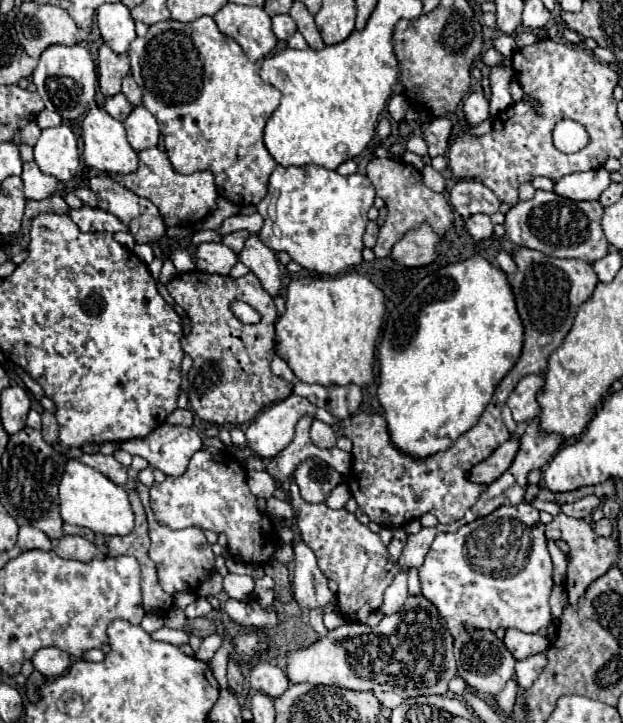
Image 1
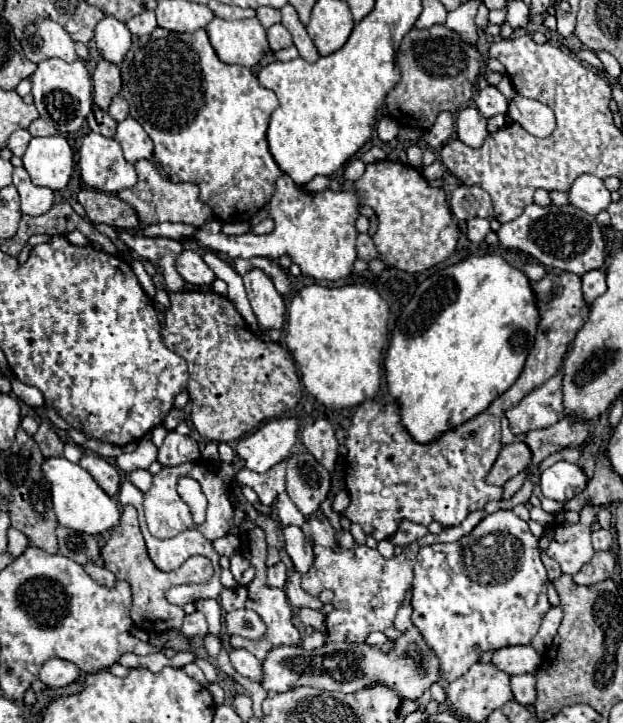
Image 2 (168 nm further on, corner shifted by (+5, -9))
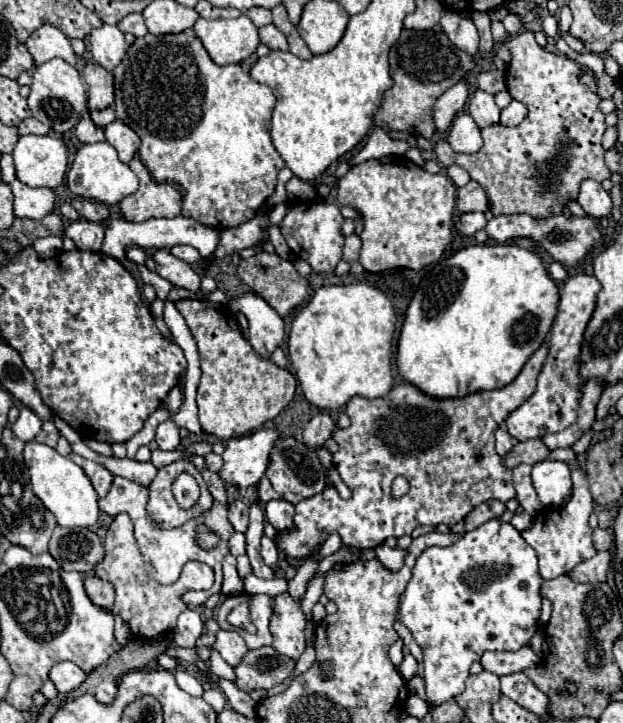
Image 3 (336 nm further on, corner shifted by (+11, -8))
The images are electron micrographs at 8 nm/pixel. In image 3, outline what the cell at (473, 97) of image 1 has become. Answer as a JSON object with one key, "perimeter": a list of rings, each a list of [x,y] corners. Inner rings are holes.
{"perimeter":[[[461,112],[455,120],[453,126],[449,130],[447,142],[451,144],[451,148],[455,152],[461,154],[473,154],[479,152],[483,146],[483,138],[481,138],[481,130],[479,126],[473,122],[473,118],[465,112]]]}

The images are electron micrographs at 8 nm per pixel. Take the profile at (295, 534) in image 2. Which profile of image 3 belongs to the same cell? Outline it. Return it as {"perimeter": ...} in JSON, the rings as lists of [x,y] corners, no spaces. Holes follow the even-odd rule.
{"perimeter":[[[271,500],[265,504],[265,516],[277,532],[293,528],[293,510],[293,504],[289,504],[287,500]]]}

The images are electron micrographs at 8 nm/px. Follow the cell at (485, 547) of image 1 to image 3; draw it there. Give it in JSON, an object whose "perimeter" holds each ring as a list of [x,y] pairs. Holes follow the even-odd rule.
{"perimeter":[[[491,518],[467,532],[451,546],[429,546],[417,558],[413,576],[401,596],[399,618],[411,630],[423,650],[423,678],[427,698],[433,706],[451,700],[465,690],[469,666],[487,650],[519,650],[529,644],[541,616],[541,584],[537,552],[523,540],[521,532],[501,518]]]}

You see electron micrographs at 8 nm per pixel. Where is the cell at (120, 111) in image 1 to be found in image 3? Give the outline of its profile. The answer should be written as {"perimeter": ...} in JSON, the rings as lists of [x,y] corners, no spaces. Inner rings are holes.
{"perimeter":[[[83,116],[75,128],[75,136],[79,138],[79,142],[101,142],[105,140],[103,128],[97,126],[89,116]]]}

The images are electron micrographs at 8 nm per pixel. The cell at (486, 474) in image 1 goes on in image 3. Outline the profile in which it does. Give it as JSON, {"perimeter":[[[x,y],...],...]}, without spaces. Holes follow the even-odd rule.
{"perimeter":[[[525,440],[525,442],[517,442],[505,456],[503,456],[503,466],[507,468],[515,468],[517,464],[537,464],[541,460],[545,460],[549,454],[549,450],[545,448],[545,444],[541,440]]]}

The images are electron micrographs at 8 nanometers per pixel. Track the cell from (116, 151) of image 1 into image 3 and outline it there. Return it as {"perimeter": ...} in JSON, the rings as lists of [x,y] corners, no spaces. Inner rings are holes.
{"perimeter":[[[95,142],[95,144],[81,144],[75,160],[66,175],[67,186],[75,196],[97,200],[107,206],[117,204],[121,198],[133,194],[139,188],[137,176],[131,172],[127,164],[117,158],[117,150],[109,142]]]}

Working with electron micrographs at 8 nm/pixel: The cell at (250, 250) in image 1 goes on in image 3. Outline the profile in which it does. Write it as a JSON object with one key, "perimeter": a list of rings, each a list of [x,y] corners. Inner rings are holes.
{"perimeter":[[[245,292],[229,302],[229,306],[241,312],[249,320],[249,344],[261,356],[271,356],[283,342],[283,318],[273,310],[259,294]]]}

